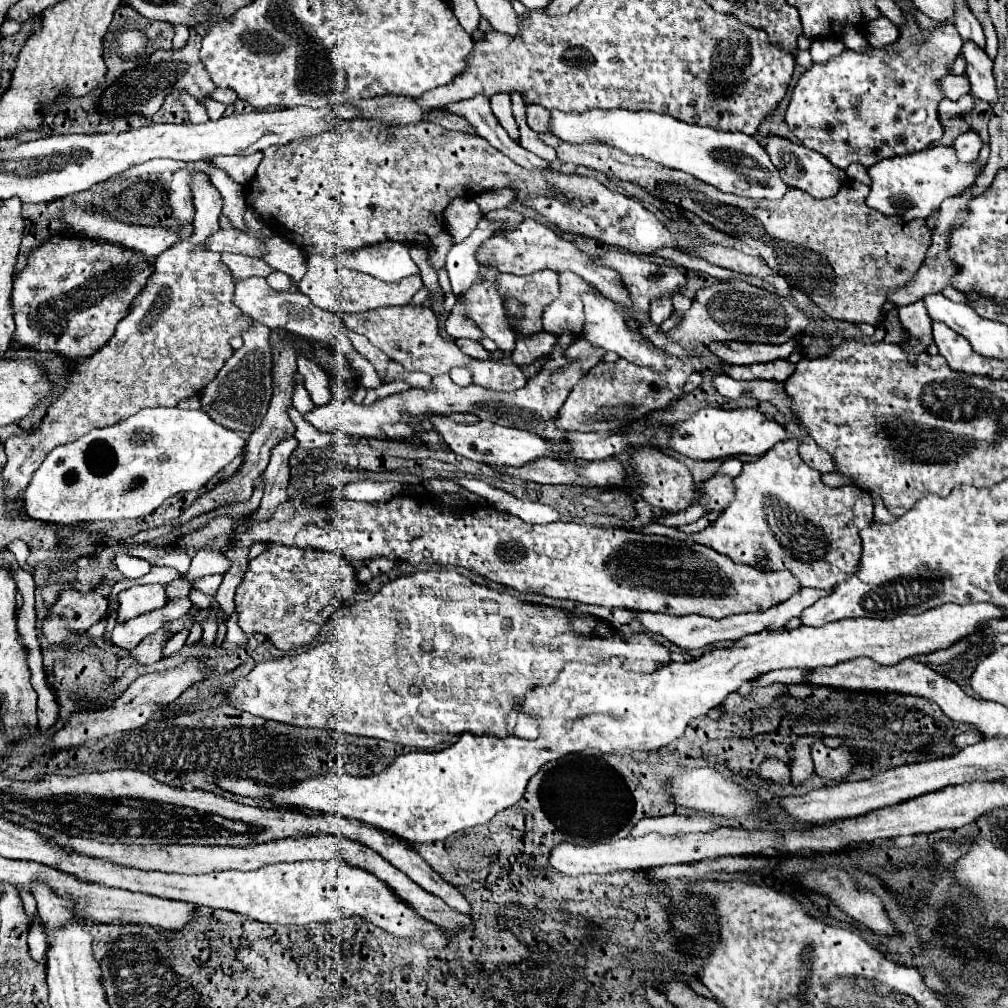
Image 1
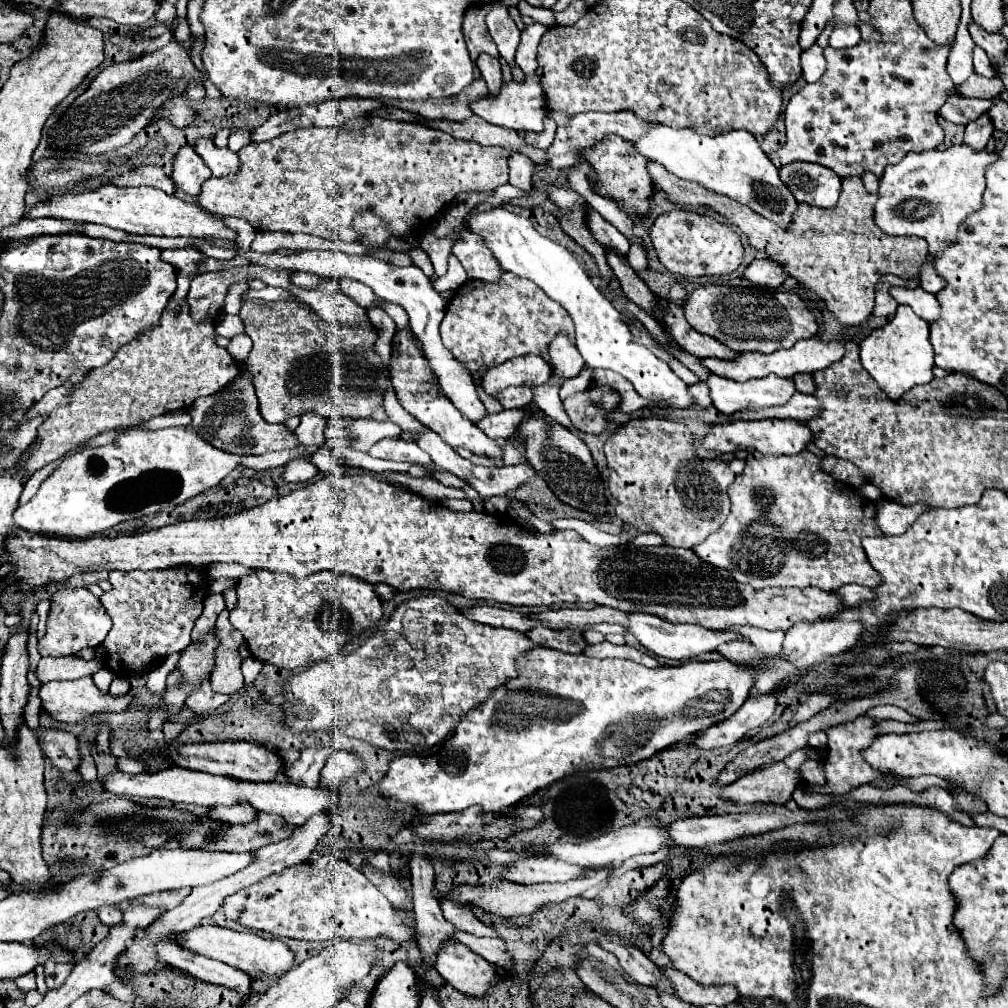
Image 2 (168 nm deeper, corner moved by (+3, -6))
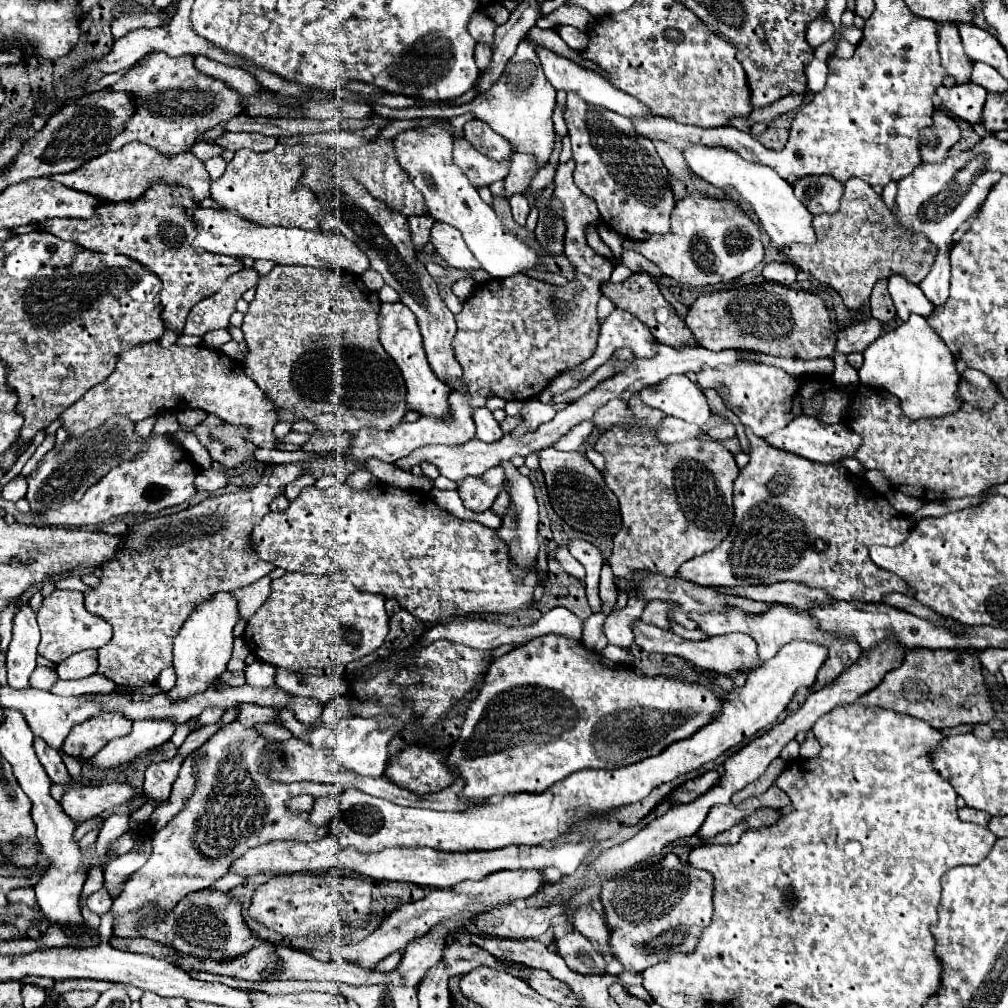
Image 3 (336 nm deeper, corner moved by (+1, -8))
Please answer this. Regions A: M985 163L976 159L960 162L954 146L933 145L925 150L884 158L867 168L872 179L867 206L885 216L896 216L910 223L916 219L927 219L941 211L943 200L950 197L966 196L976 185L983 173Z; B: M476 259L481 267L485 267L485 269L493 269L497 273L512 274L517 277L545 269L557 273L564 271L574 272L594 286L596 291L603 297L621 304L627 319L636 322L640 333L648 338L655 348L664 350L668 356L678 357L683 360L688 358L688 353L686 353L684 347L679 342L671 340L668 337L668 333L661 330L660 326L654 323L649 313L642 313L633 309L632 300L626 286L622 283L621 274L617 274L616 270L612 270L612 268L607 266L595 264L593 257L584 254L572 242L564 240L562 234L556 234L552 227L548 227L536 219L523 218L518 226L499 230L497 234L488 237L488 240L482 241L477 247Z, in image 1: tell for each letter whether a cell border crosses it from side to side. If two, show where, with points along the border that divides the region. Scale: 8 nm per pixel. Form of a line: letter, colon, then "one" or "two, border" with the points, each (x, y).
A: one
B: one

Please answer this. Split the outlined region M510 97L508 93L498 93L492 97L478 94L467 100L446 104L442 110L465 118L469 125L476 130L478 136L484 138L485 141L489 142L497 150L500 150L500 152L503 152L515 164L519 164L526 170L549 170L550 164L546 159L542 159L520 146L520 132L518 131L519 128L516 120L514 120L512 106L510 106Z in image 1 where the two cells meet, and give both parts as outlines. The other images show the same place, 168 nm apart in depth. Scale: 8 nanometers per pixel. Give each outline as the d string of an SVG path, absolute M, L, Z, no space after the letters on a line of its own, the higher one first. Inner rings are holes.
M508 93L494 94L490 97L490 103L494 116L498 119L499 124L507 130L512 140L519 142L520 132L518 131L519 128L518 124L516 124L516 120L514 120L512 106L510 106L510 97Z
M478 94L467 100L446 104L442 110L465 118L469 125L476 130L478 136L503 152L515 164L519 164L526 170L550 169L550 164L546 159L525 150L519 142L512 140L507 130L499 124L498 119L494 116L490 97Z

